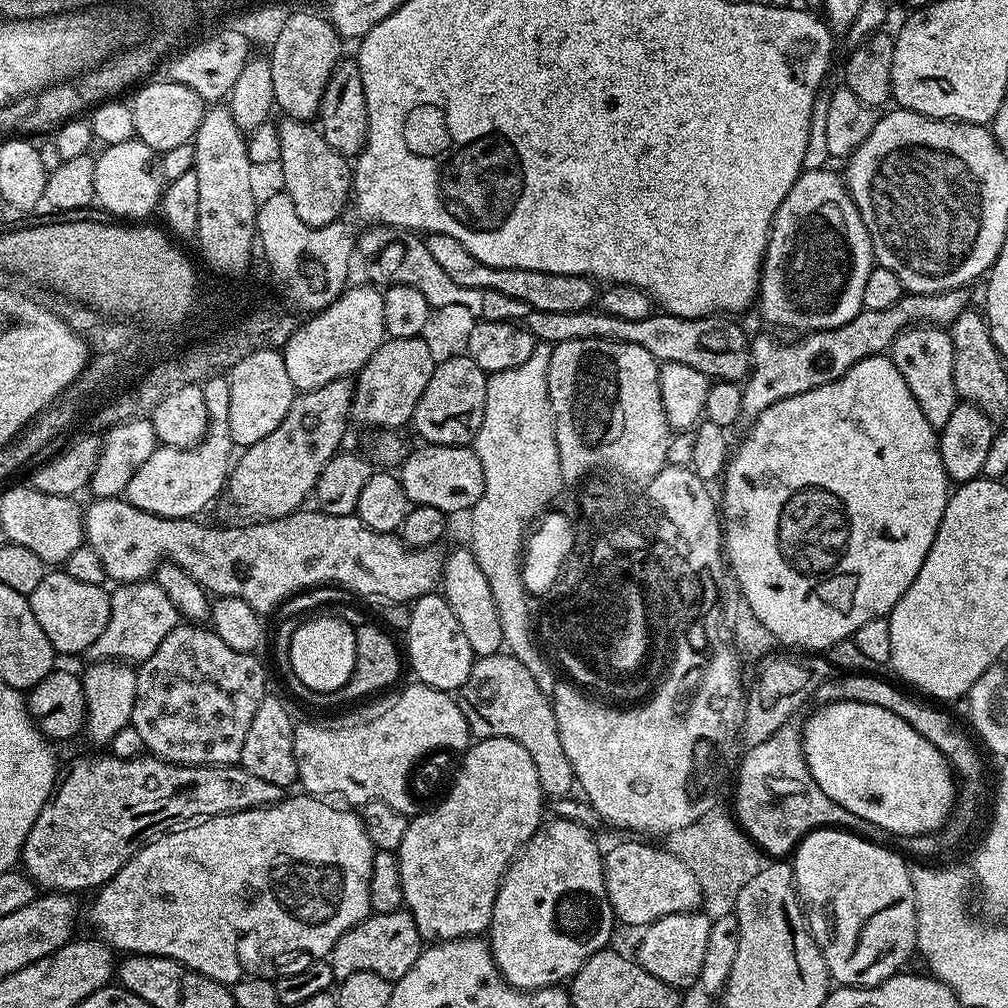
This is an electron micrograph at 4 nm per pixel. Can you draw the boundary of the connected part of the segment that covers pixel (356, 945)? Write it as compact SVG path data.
M397 910L369 914L334 942L326 959L332 965L332 974L337 981L350 978L350 974L370 970L370 974L395 982L410 970L410 966L414 966L414 962L418 962L421 951L422 941L418 926L414 926L414 918L406 910Z

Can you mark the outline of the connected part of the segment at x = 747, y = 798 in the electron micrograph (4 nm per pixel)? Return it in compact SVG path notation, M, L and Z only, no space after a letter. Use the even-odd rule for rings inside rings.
M789 722L776 730L764 742L749 747L743 753L738 767L734 772L734 788L736 784L736 810L734 817L737 824L745 829L756 842L762 841L763 836L772 836L774 829L768 826L768 806L772 803L762 802L760 796L766 794L766 784L776 792L784 792L789 796L791 792L800 792L808 779L812 777L808 770L808 763L804 758L804 741L799 727Z

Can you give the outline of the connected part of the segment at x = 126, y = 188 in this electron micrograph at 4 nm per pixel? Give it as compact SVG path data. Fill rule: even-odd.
M135 139L107 145L103 151L96 156L94 170L94 190L98 204L106 211L113 212L116 215L113 217L127 218L132 222L143 221L140 220L143 216L155 213L160 206L160 197L164 195L166 181L160 174L158 154L154 149Z

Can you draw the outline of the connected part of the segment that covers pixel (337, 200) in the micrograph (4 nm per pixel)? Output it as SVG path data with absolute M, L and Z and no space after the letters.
M281 119L280 130L280 159L278 169L284 175L283 191L292 199L294 210L298 214L301 224L317 230L323 230L328 224L335 224L341 219L340 211L350 200L350 185L352 183L352 168L349 161L340 153L335 152L326 142L323 132L315 123L303 120Z

